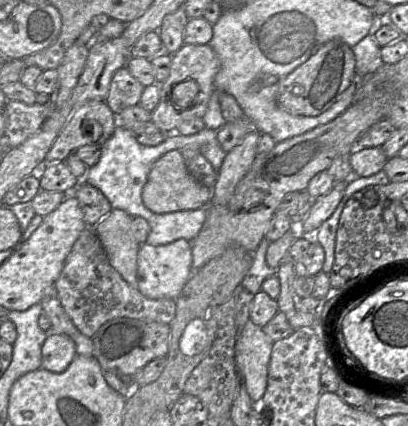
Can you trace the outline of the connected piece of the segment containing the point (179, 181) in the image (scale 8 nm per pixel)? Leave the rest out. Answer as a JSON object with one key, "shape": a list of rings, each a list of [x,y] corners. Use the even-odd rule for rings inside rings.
{"shape":[[[179,150],[168,151],[154,163],[142,189],[143,204],[157,214],[195,210],[209,206],[211,200],[212,188],[199,183],[191,175]]]}

